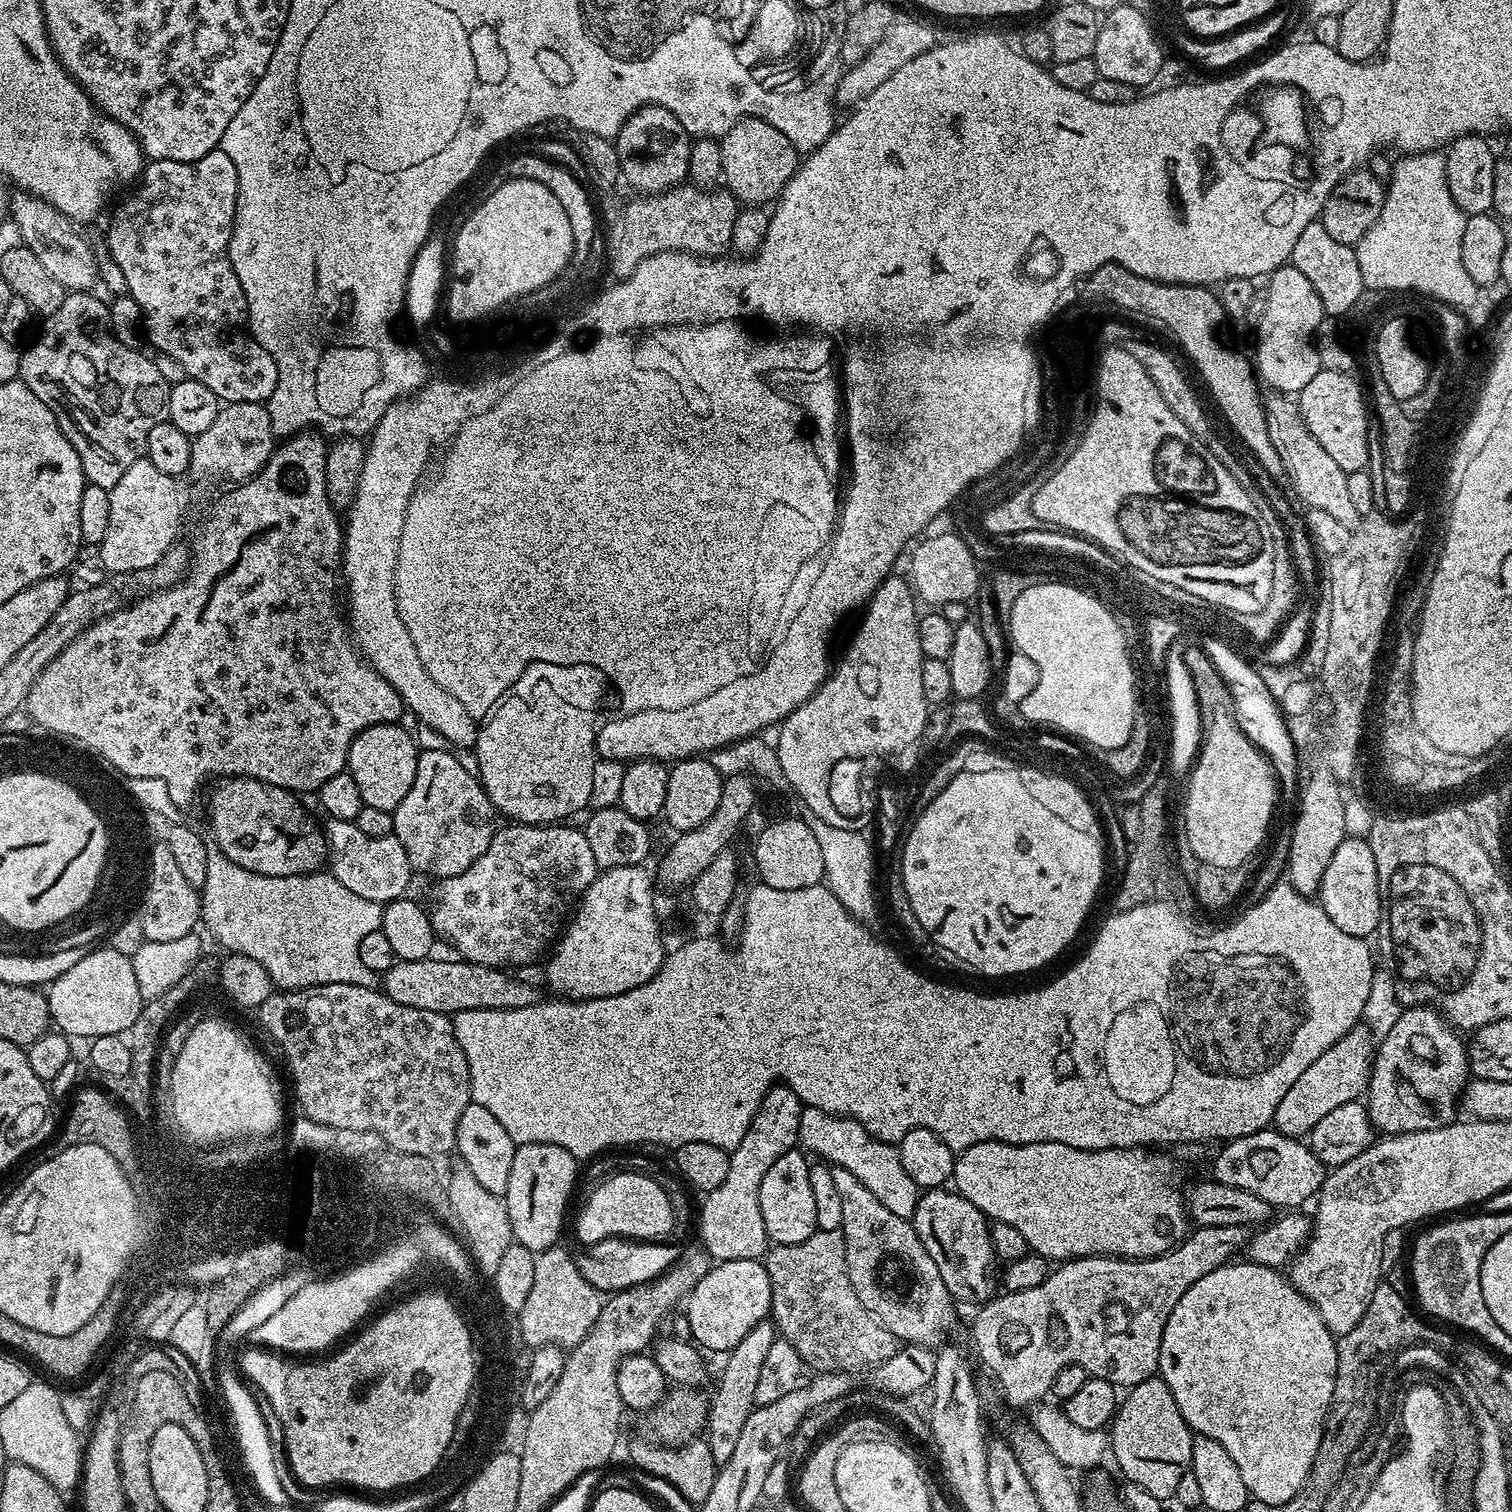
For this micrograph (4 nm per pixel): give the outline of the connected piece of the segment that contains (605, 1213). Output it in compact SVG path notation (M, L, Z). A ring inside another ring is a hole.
M631 1170L604 1180L588 1196L576 1220L576 1236L584 1246L612 1236L637 1242L656 1242L673 1231L671 1198L664 1186Z

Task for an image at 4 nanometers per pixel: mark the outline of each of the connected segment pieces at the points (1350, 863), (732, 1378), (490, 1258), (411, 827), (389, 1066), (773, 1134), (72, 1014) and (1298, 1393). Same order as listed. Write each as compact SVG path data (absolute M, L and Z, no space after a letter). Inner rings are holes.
M1346 838L1338 850L1334 850L1334 858L1330 858L1330 866L1326 866L1326 874L1320 883L1318 903L1330 922L1334 922L1338 930L1346 930L1346 934L1368 938L1377 931L1380 927L1382 901L1378 866L1367 839Z
M766 1319L758 1326L754 1326L754 1330L750 1330L750 1334L746 1334L746 1338L742 1338L742 1342L738 1342L738 1346L734 1346L731 1352L727 1353L725 1360L728 1361L720 1372L716 1394L712 1394L710 1398L706 1425L706 1439L717 1465L724 1465L732 1455L742 1426L754 1409L756 1404L754 1390L758 1387L758 1374L762 1374L766 1354L776 1339L778 1339L778 1333L771 1319Z
M457 1163L457 1168L448 1176L448 1204L464 1231L463 1239L471 1255L475 1271L488 1278L495 1277L502 1254L506 1254L508 1247L514 1243L508 1208L501 1197L490 1194L474 1178L474 1173L463 1163Z
M426 749L418 755L414 786L392 813L392 830L402 842L417 873L443 878L470 870L486 846L490 846L494 809L477 776L462 766L459 755L442 749Z
M315 984L309 988L294 988L291 990L276 990L269 1000L262 1002L258 1009L260 1028L268 1035L270 1043L276 1047L278 1055L284 1059L284 1072L290 1080L296 1076L296 1088L304 1109L308 1113L309 1121L318 1125L321 1120L340 1127L375 1129L383 1135L387 1142L395 1148L407 1149L413 1154L422 1154L426 1158L444 1156L456 1147L456 1131L458 1118L462 1118L462 1110L472 1103L472 1087L470 1086L470 1066L466 1062L466 1054L462 1054L462 1046L458 1046L456 1032L452 1028L452 1021L445 1013L434 1010L418 1010L414 1006L406 1006L394 1002L383 991L375 987L362 984Z
M781 1083L775 1085L762 1098L746 1134L742 1134L742 1142L731 1149L728 1158L730 1170L726 1170L722 1186L703 1197L704 1205L700 1208L698 1240L713 1261L760 1260L765 1255L770 1241L762 1222L762 1178L766 1178L766 1170L770 1170L782 1154L797 1147L800 1139L798 1126L804 1110L805 1105L801 1104L794 1090Z
M103 946L97 952L88 950L76 966L71 966L70 970L47 985L46 995L48 997L48 1009L52 1015L51 1023L59 1031L72 1038L77 1038L76 1036L88 1036L87 1038L116 1036L120 1030L132 1026L142 1007L138 978L134 978L134 966L131 959L116 953L109 946Z
M1229 1262L1218 1270L1198 1278L1186 1294L1174 1306L1170 1318L1166 1322L1166 1330L1162 1334L1162 1346L1160 1347L1160 1367L1158 1375L1166 1382L1170 1394L1174 1396L1174 1402L1182 1418L1188 1423L1196 1436L1209 1436L1211 1440L1217 1440L1234 1460L1234 1466L1238 1466L1238 1474L1242 1474L1242 1482L1248 1487L1249 1493L1262 1504L1285 1504L1293 1500L1300 1493L1303 1484L1307 1482L1312 1473L1312 1463L1320 1449L1323 1438L1324 1421L1327 1418L1328 1407L1331 1406L1334 1394L1335 1372L1338 1366L1338 1354L1336 1353L1337 1337L1324 1325L1318 1310L1313 1306L1295 1286L1288 1281L1283 1271L1275 1268L1267 1268L1261 1264L1243 1262L1236 1264Z

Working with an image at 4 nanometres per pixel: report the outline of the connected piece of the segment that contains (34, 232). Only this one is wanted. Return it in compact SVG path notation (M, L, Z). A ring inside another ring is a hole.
M19 190L9 195L8 212L11 223L18 226L23 247L38 254L38 262L42 262L46 274L50 274L54 282L61 284L68 292L86 292L97 287L97 255L92 254L87 242L76 233L77 225L73 221L40 196L32 196L29 192Z

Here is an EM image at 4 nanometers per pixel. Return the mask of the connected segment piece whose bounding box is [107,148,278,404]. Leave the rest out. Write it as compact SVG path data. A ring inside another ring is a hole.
M215 148L210 154L194 162L154 160L145 163L138 183L128 194L112 216L112 225L108 228L107 255L118 262L118 270L122 270L122 278L126 278L127 295L138 302L146 340L162 355L169 356L184 371L181 373L187 379L202 382L202 386L210 386L210 390L214 390L221 402L264 404L271 401L278 382L278 370L274 358L270 358L263 346L259 344L252 348L252 358L248 360L230 356L228 350L220 350L214 354L216 344L210 342L210 332L204 332L204 326L192 326L188 316L190 294L230 294L240 285L232 263L228 260L228 243L232 237L232 223L236 220L238 198L238 170L234 170L234 162L230 162L230 158L226 158L220 148Z

